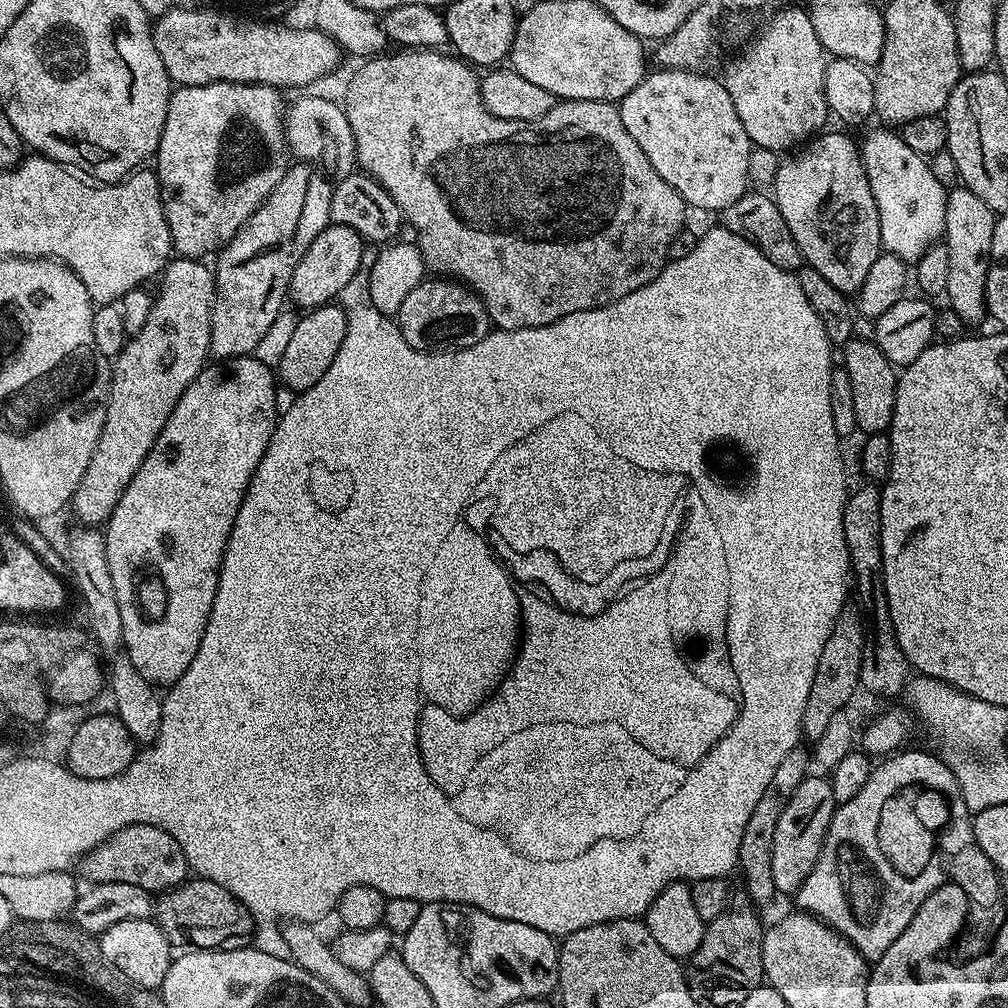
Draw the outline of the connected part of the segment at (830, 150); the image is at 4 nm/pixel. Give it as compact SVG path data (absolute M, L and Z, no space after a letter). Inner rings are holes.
M827 132L817 135L792 154L797 156L787 157L789 160L776 172L774 199L782 218L786 218L786 226L790 226L790 234L794 234L794 242L798 242L798 250L804 255L805 265L818 270L818 274L822 274L822 278L826 278L834 290L856 294L862 282L866 282L870 266L874 266L882 251L880 215L870 190L870 182L866 178L864 163L860 160L857 141L852 141L840 132Z

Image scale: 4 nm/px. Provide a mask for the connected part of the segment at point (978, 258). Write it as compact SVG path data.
M963 186L956 187L947 193L946 218L942 233L950 254L950 282L946 300L964 320L965 325L972 326L986 316L984 291L988 281L988 265L992 259L994 226L998 216L990 206L986 206L986 202L982 202L982 198L978 198L978 194Z

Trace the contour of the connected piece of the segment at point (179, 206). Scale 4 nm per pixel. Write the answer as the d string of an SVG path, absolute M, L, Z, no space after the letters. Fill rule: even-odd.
M222 80L217 84L203 84L202 86L183 86L177 87L173 91L168 109L166 110L166 126L164 132L160 136L160 145L154 157L154 171L158 182L160 183L160 197L164 203L164 213L166 214L166 222L170 226L172 234L172 244L175 251L184 258L204 258L207 252L215 253L221 246L230 243L234 238L236 231L251 218L254 210L258 210L258 206L262 206L262 202L267 196L282 182L282 178L288 173L290 167L290 151L288 146L287 135L280 140L285 132L276 132L276 100L281 96L277 89L266 84L231 84ZM232 120L248 120L248 140L252 143L252 169L244 172L241 176L236 176L232 181L228 181L224 177L224 139L228 136L228 131L232 128Z

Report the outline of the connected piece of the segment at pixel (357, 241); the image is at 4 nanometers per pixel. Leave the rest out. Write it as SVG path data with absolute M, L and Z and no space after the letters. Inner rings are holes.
M329 223L322 234L318 234L318 238L310 242L298 266L294 266L287 299L291 303L293 300L301 310L331 305L337 299L335 296L355 278L356 271L364 260L364 248L366 249L366 241L357 232L350 230L350 226Z

